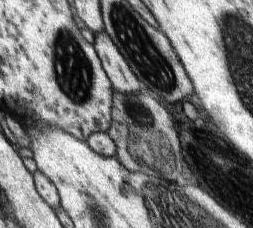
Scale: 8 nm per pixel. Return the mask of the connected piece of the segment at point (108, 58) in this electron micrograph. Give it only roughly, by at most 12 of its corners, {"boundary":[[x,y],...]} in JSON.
{"boundary":[[105,30],[95,35],[98,57],[124,95],[140,93],[140,81]]}

